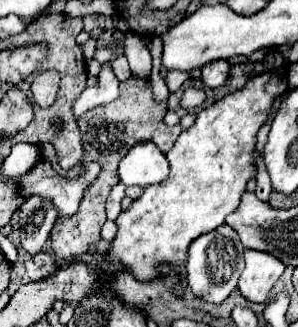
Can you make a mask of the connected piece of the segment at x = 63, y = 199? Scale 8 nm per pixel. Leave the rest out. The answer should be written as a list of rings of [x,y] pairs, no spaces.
[[[41,160],[35,164],[33,170],[19,178],[19,184],[23,184],[21,188],[23,202],[29,196],[39,194],[41,198],[49,198],[49,202],[59,210],[59,218],[71,218],[71,214],[79,210],[83,192],[91,182],[89,174],[83,174],[79,178],[57,176],[51,164],[47,160]]]

